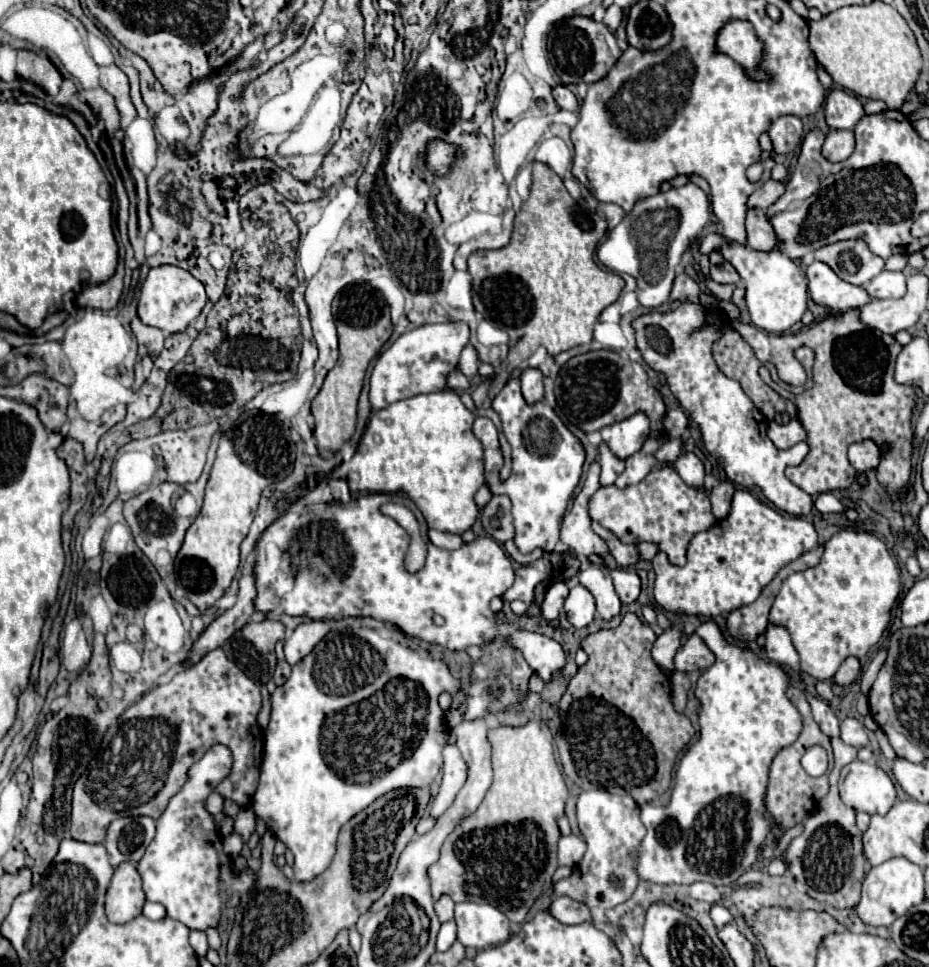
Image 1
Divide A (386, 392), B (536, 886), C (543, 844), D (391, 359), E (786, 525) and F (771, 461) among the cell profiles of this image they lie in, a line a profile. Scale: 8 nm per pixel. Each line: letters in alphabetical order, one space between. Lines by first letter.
A D
B C
E
F

